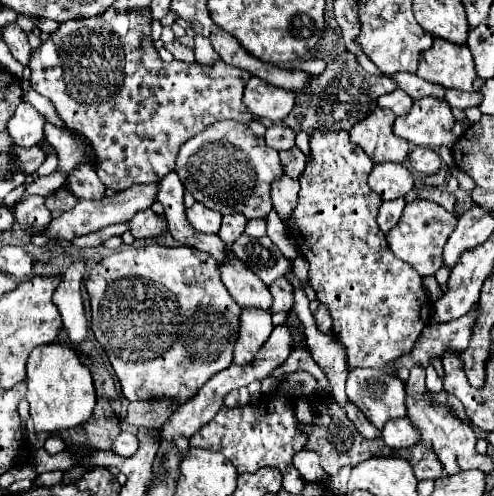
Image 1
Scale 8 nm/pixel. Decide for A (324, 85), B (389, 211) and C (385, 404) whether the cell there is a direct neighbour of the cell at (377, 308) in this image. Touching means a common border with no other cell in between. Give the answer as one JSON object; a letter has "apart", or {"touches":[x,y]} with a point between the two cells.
{"A":{"touches":[329,130]},"B":{"touches":[376,219]},"C":{"touches":[373,368]}}

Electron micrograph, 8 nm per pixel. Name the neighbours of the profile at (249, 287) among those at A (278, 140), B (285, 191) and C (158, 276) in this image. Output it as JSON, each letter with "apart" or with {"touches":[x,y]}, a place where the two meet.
{"A":"apart","B":"apart","C":{"touches":[225,286]}}

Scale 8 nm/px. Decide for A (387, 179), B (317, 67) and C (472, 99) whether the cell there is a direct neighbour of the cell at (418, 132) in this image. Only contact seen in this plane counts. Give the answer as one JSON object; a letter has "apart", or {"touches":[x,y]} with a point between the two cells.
{"A":"apart","B":"apart","C":{"touches":[447,103]}}

